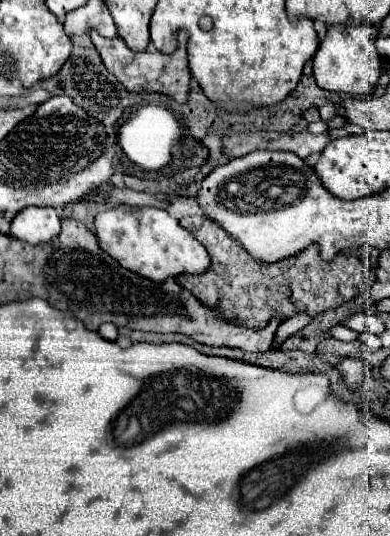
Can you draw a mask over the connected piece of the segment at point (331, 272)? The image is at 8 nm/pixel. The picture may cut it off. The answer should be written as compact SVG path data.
M203 215L185 217L179 223L207 249L211 255L211 267L203 275L183 275L177 279L177 283L191 291L191 295L197 297L205 307L213 307L225 319L239 321L245 327L261 329L275 317L289 319L297 313L317 317L323 311L337 309L339 305L370 289L365 276L366 265L359 257L339 253L333 261L325 263L317 253L317 245L311 245L297 257L265 265L257 263L245 249L239 247L237 241L233 241L231 235L225 235L221 227L215 227L215 223Z

